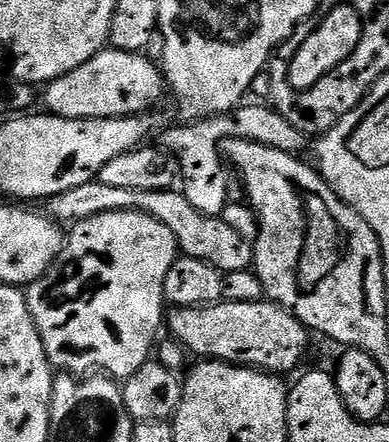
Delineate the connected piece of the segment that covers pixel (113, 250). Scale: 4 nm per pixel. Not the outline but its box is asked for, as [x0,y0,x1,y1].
[26,211,178,381]

